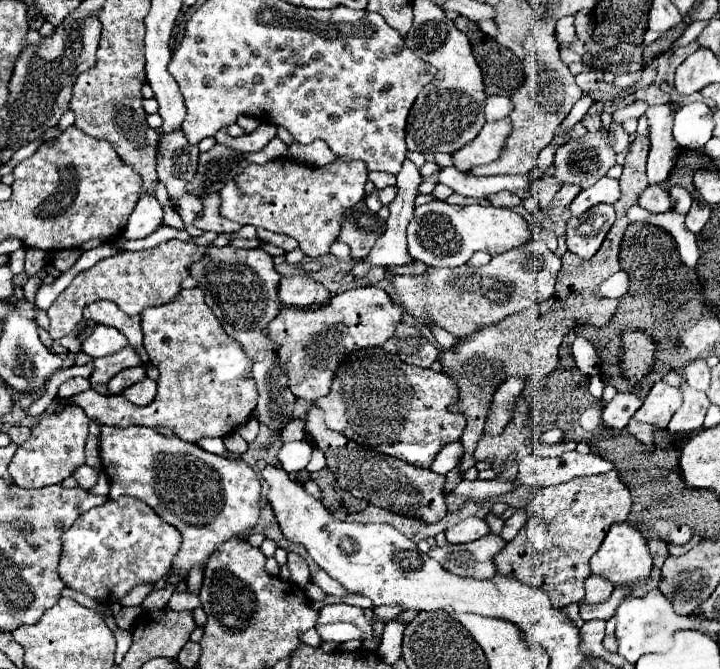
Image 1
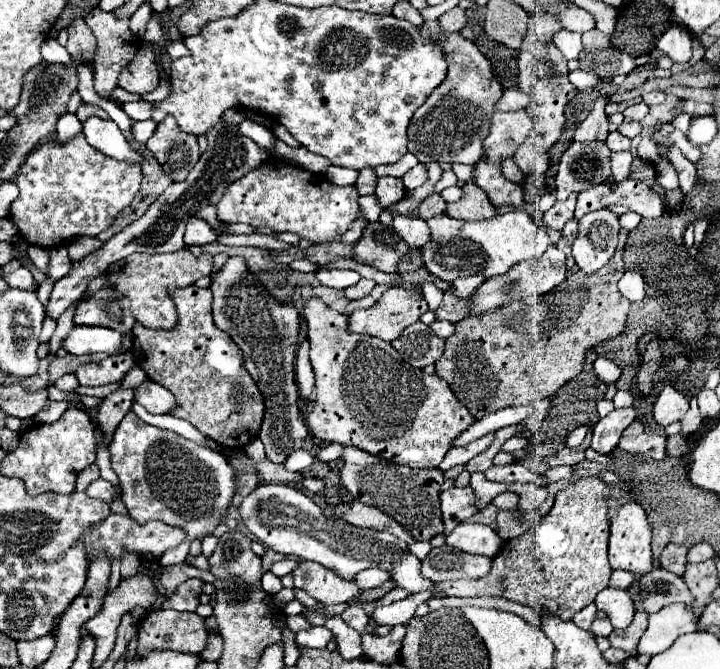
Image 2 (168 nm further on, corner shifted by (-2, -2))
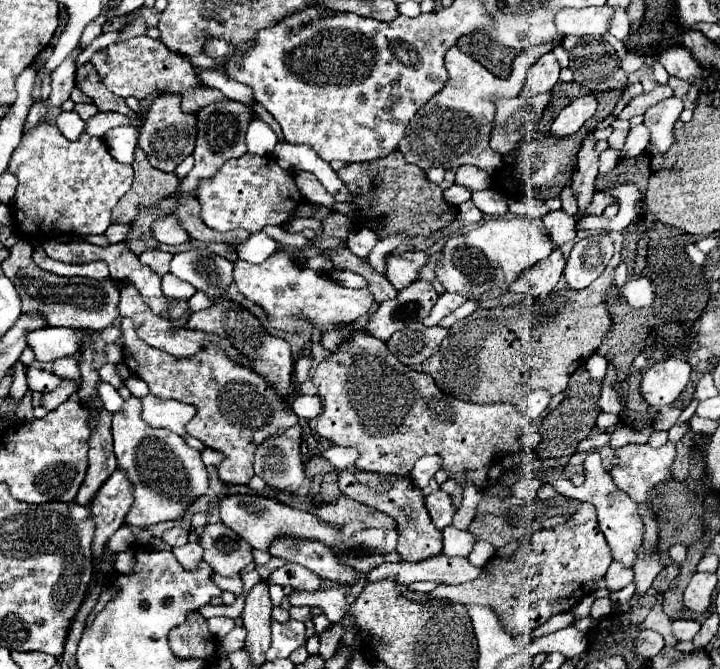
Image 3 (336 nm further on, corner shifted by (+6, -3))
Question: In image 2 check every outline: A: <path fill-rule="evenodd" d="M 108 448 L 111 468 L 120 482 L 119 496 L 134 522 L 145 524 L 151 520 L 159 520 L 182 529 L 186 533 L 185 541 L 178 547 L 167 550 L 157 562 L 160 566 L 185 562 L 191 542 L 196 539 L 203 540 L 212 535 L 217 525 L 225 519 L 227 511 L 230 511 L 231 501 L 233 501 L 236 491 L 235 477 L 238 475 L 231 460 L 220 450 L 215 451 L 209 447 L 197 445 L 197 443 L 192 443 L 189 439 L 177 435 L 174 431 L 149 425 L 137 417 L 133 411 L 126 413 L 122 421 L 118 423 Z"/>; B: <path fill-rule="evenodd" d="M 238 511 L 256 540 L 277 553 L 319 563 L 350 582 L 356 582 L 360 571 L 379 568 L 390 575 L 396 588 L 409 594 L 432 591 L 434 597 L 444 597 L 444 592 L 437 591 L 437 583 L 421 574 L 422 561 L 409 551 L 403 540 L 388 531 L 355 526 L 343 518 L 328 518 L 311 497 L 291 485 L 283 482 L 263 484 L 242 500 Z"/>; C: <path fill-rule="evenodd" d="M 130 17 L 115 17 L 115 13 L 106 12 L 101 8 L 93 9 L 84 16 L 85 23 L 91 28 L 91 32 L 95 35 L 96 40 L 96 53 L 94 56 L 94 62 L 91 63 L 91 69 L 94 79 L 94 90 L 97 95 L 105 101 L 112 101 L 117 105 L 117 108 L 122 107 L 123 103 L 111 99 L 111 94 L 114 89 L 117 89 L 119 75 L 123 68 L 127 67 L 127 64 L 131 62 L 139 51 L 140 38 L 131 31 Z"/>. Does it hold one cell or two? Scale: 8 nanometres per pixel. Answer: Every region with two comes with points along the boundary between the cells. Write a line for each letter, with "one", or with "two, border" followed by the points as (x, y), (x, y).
A: one
B: one
C: one

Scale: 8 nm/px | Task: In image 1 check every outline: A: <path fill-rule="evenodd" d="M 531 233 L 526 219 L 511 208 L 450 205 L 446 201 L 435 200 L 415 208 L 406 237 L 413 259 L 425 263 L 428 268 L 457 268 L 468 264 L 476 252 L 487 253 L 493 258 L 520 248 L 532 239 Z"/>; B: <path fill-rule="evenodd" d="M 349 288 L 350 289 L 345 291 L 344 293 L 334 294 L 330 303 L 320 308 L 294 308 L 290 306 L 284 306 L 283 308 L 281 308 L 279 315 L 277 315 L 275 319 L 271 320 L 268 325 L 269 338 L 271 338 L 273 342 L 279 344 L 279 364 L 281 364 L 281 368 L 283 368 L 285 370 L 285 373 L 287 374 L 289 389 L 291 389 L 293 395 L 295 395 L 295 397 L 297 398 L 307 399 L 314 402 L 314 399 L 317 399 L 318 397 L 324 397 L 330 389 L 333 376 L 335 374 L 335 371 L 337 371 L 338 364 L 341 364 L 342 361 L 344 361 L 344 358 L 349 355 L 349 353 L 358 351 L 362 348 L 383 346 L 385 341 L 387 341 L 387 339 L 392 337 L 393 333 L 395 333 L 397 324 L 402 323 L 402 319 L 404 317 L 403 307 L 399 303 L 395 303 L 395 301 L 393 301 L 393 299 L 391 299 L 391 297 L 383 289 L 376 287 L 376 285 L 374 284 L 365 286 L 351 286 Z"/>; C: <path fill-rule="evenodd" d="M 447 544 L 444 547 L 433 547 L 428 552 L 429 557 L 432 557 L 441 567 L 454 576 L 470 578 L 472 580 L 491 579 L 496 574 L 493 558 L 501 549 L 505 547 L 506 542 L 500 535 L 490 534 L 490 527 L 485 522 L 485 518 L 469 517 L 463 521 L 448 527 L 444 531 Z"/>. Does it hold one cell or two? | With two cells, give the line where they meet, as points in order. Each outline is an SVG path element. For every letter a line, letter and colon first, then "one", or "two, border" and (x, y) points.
A: one
B: one
C: two, border (489, 534), (464, 543), (448, 542)

